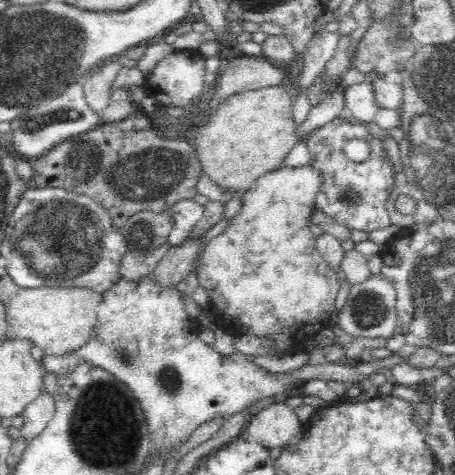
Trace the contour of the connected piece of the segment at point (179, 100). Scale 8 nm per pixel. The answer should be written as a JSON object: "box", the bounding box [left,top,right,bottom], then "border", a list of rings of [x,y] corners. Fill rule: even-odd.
{"box":[142,49,209,116],"border":[[[198,49],[174,50],[157,62],[144,78],[142,88],[145,96],[156,100],[158,107],[165,106],[176,116],[189,116],[189,107],[193,100],[205,98],[209,89],[204,82],[206,58]]]}

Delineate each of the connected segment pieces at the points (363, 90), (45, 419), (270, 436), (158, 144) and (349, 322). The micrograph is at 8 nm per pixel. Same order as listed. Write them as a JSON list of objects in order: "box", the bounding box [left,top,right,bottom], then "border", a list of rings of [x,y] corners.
[{"box":[344,81,379,127],"border":[[[368,81],[344,86],[345,106],[348,112],[357,120],[373,127],[379,104]]]},{"box":[19,390,54,443],"border":[[[43,390],[43,393],[22,411],[24,425],[19,429],[21,437],[27,443],[37,438],[45,430],[48,422],[52,420],[54,413],[54,397]]]},{"box":[244,400,303,449],"border":[[[281,400],[270,404],[255,415],[250,415],[244,431],[262,446],[270,449],[286,446],[296,431],[303,428],[296,411]]]},{"box":[30,121,204,227],"border":[[[103,121],[93,129],[70,137],[56,144],[38,159],[30,160],[31,181],[37,188],[59,187],[78,195],[86,195],[100,204],[110,214],[114,227],[122,227],[138,212],[148,210],[160,213],[180,200],[193,199],[198,193],[198,180],[204,174],[202,163],[198,163],[198,153],[193,144],[184,140],[164,140],[155,130],[135,129],[123,131],[115,122]]]},{"box":[338,273,397,338],"border":[[[381,273],[372,275],[361,284],[354,284],[346,304],[338,311],[342,330],[355,338],[384,338],[394,336],[397,327],[397,290]]]}]

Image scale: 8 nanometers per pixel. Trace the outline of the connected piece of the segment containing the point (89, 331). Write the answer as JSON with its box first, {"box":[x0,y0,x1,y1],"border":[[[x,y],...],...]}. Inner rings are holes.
{"box":[5,287,102,356],"border":[[[41,287],[19,288],[19,292],[5,305],[7,321],[15,338],[30,340],[33,346],[38,346],[44,354],[62,356],[66,352],[78,350],[93,334],[96,322],[97,306],[101,304],[102,296],[88,288],[77,287]]]}

